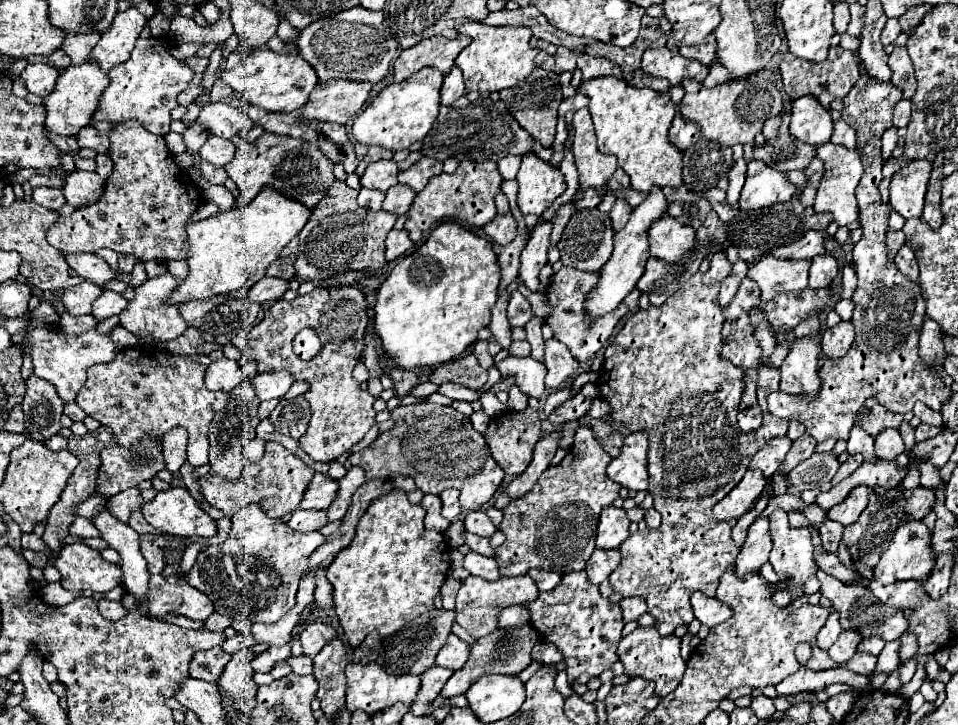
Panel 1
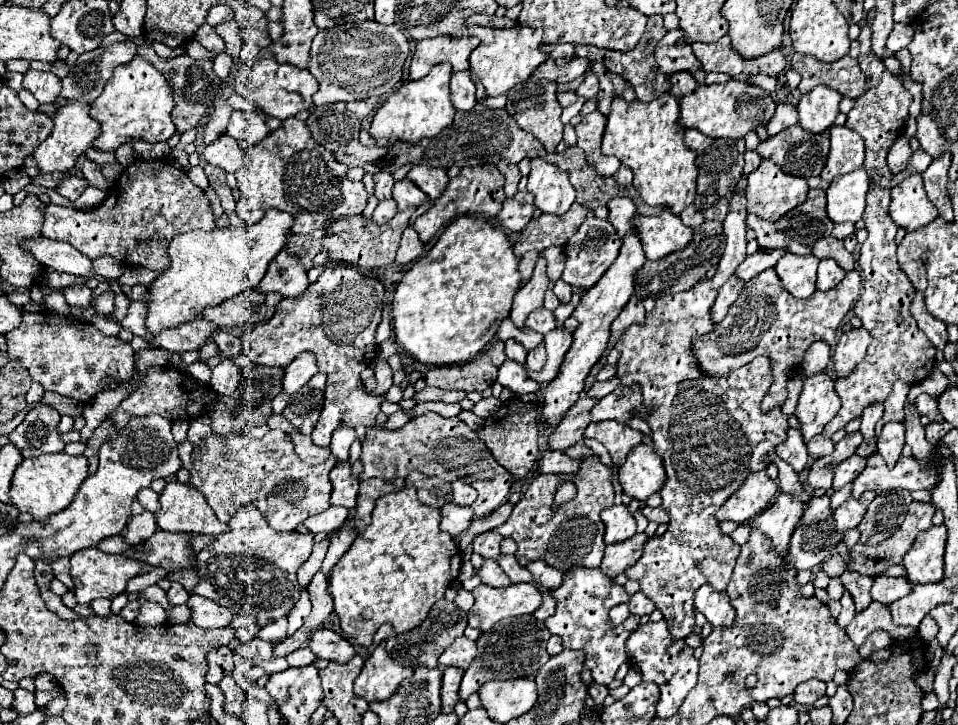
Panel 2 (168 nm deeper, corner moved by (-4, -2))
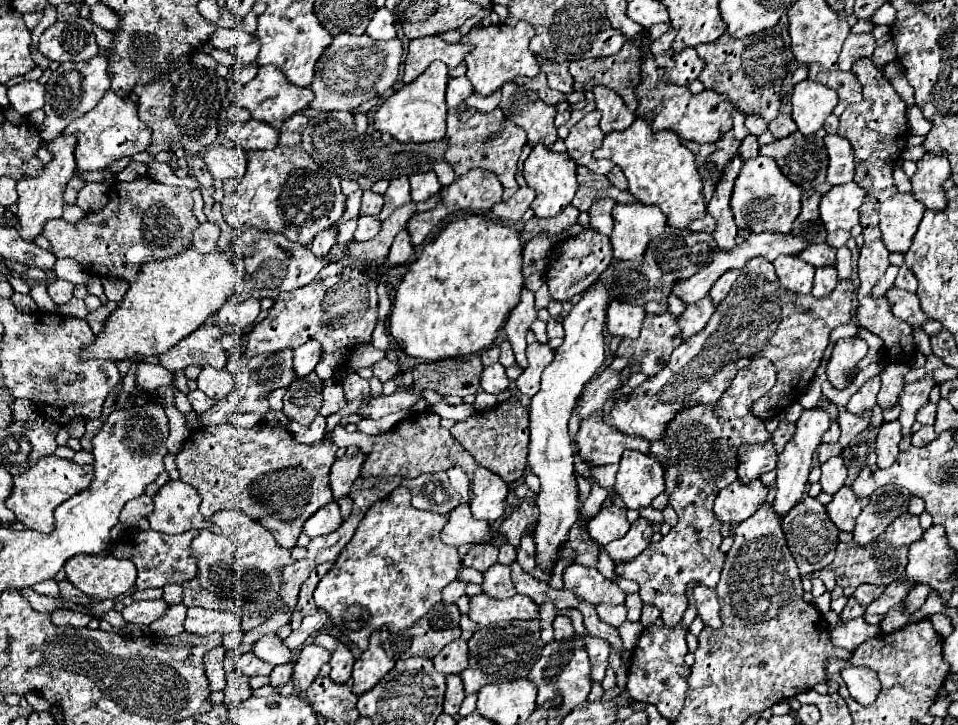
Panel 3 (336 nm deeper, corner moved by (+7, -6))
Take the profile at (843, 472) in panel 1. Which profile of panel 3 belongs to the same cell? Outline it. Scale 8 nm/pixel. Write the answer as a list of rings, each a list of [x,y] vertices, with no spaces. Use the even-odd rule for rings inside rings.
[[[835,456],[835,458],[827,460],[825,464],[821,464],[821,486],[823,486],[823,492],[835,494],[843,486],[845,478],[847,478],[847,468],[845,468],[841,456]]]

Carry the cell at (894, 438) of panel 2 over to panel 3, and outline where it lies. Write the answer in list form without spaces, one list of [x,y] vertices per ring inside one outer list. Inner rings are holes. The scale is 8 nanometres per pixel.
[[[883,422],[877,434],[877,466],[879,468],[889,468],[899,454],[899,442],[901,442],[901,426],[899,422]]]

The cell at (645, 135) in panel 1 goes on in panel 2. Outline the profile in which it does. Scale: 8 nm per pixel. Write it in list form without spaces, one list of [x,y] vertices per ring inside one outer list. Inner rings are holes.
[[[662,94],[652,102],[626,102],[614,98],[612,112],[608,116],[606,132],[602,138],[602,152],[616,156],[632,168],[634,188],[642,200],[650,206],[666,206],[674,214],[680,214],[696,198],[696,152],[684,144],[684,126],[678,124],[680,106],[670,94]]]

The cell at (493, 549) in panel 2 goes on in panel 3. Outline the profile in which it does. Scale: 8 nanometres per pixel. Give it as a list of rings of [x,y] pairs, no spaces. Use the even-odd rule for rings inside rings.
[[[483,542],[483,544],[475,544],[471,546],[471,550],[467,552],[467,556],[463,558],[463,564],[469,568],[475,568],[479,572],[485,572],[489,566],[493,566],[497,562],[497,546],[493,542]]]

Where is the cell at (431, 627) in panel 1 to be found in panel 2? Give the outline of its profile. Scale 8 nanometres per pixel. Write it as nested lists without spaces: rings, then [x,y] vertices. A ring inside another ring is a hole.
[[[440,600],[438,604],[434,604],[434,608],[430,610],[428,618],[426,618],[418,628],[412,628],[412,630],[408,630],[408,632],[396,636],[396,644],[394,644],[394,650],[392,650],[392,658],[394,658],[398,664],[410,666],[410,668],[416,668],[416,666],[420,666],[420,664],[424,664],[424,666],[428,666],[428,668],[436,668],[440,654],[442,654],[458,636],[464,634],[466,626],[468,626],[466,616],[468,616],[468,614],[466,614],[464,610],[460,610],[454,602]]]

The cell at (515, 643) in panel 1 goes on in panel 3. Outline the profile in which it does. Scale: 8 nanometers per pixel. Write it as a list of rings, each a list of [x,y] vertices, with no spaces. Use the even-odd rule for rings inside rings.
[[[511,620],[479,628],[469,640],[469,666],[461,672],[465,692],[475,694],[481,686],[489,682],[511,682],[527,678],[529,670],[539,660],[543,650],[543,642],[539,636],[539,620]]]

